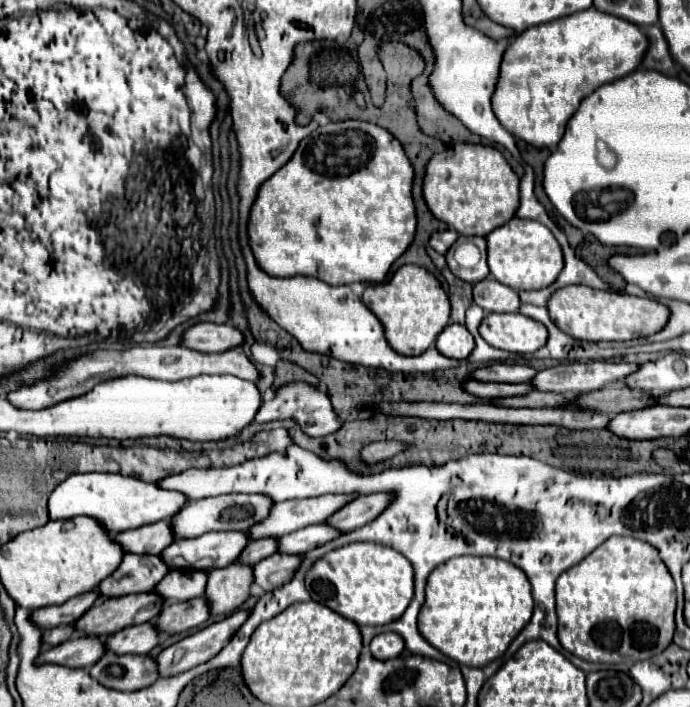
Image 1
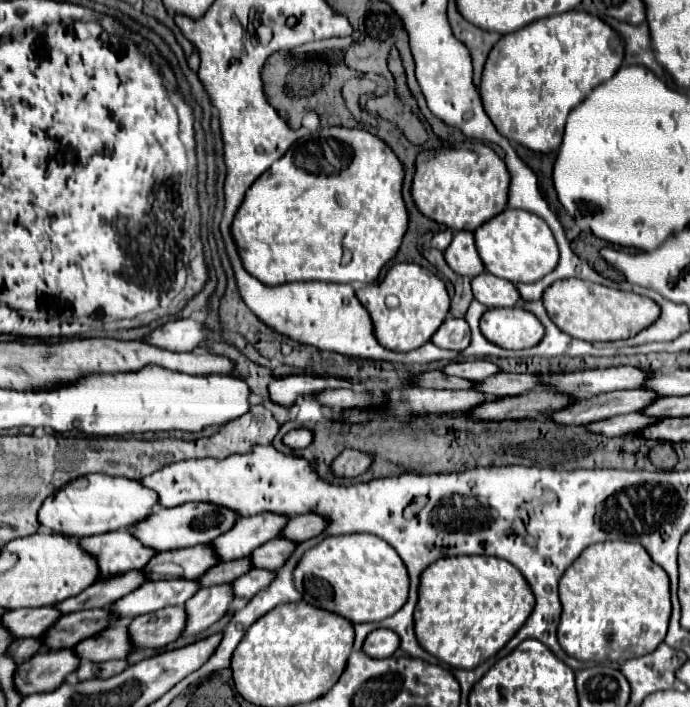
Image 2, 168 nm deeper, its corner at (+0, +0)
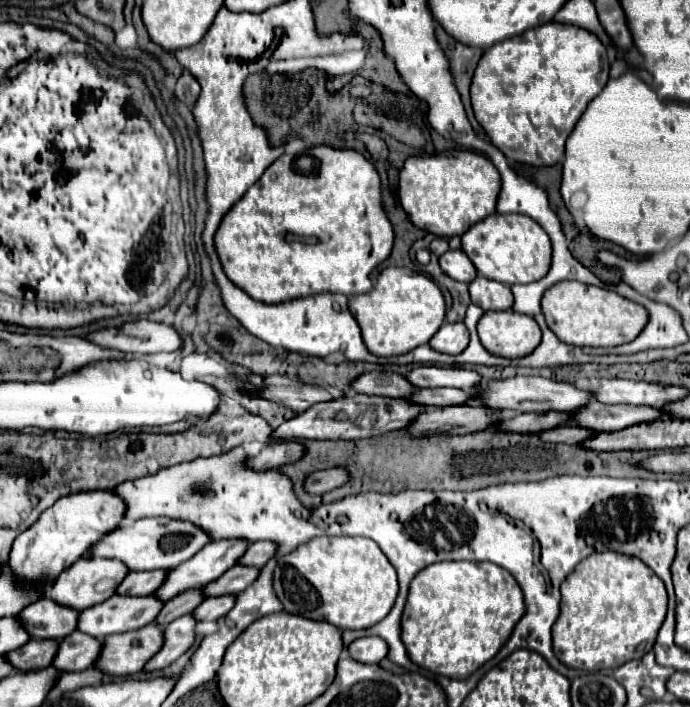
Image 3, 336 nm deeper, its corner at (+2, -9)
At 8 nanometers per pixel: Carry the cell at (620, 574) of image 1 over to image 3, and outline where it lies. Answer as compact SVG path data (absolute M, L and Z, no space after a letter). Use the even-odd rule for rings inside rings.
M595 553L583 559L563 581L561 595L561 613L553 625L553 651L561 663L583 671L615 669L629 659L641 659L645 651L653 649L653 639L667 613L667 591L663 581L657 579L641 559L621 553Z

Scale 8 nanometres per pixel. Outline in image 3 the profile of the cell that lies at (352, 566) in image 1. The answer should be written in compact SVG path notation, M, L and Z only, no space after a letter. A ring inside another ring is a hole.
M317 537L303 547L283 555L273 571L273 591L283 603L283 611L291 615L301 615L315 621L327 621L339 629L367 629L379 623L397 597L397 573L383 551L365 537Z

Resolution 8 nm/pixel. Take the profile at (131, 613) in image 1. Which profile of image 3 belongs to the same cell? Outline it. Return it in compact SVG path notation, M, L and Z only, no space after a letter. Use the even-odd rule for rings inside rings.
M29 639L19 649L13 649L5 655L17 671L39 671L51 665L53 655L57 653L57 641L51 639Z

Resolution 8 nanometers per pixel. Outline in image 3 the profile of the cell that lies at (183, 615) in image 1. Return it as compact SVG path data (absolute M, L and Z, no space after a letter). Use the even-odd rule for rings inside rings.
M155 623L137 631L107 635L95 667L109 677L131 677L143 669L151 655L161 649L163 631Z

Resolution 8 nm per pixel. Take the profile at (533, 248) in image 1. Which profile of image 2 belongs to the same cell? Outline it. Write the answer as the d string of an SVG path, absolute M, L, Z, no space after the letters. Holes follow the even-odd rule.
M507 208L505 212L497 214L495 218L479 226L479 230L473 234L487 272L495 274L497 278L505 278L513 284L519 284L519 282L529 284L529 282L541 280L557 266L557 260L559 260L557 242L549 226L531 212Z

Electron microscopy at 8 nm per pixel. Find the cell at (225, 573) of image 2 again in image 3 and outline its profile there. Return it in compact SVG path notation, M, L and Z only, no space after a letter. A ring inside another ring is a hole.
M189 589L189 591L183 591L181 595L173 597L169 603L163 605L163 609L159 611L155 623L157 623L159 627L167 627L171 621L175 621L175 619L179 619L179 617L191 613L201 601L203 601L203 597L201 597L201 589Z

